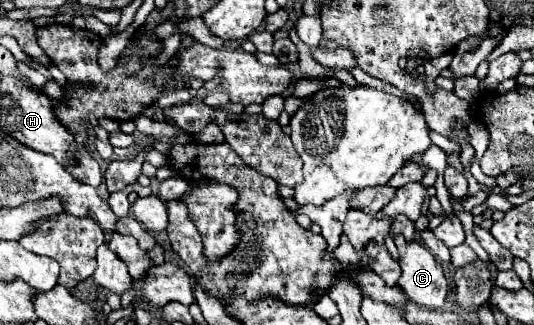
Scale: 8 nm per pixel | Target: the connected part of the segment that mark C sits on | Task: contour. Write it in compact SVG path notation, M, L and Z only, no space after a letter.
M395 237L395 245L399 249L397 261L401 267L401 277L395 285L401 287L413 303L441 309L447 295L447 279L441 263L417 241L409 243Z

